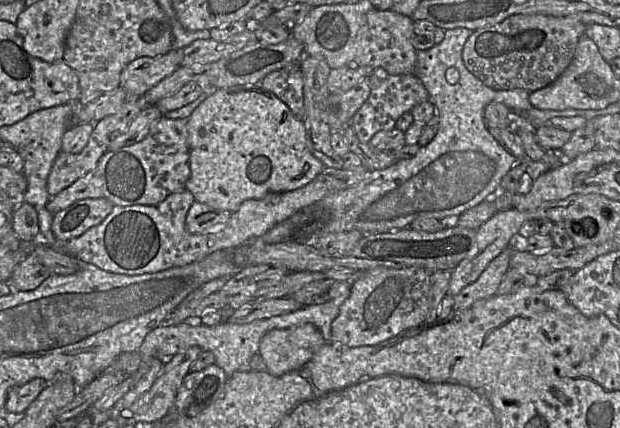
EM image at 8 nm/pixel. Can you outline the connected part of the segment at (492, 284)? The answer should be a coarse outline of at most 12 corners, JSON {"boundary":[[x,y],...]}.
{"boundary":[[507,246],[475,282],[454,297],[454,309],[466,309],[494,296],[510,269],[514,246]]}

